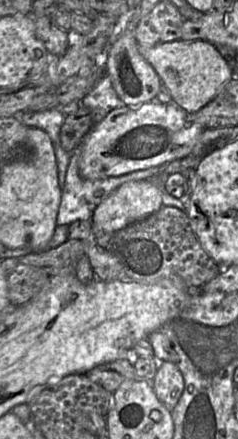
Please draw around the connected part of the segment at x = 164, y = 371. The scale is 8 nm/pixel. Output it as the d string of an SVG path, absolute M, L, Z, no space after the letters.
M163 361L158 363L151 385L159 401L171 412L184 390L183 375L172 362Z

